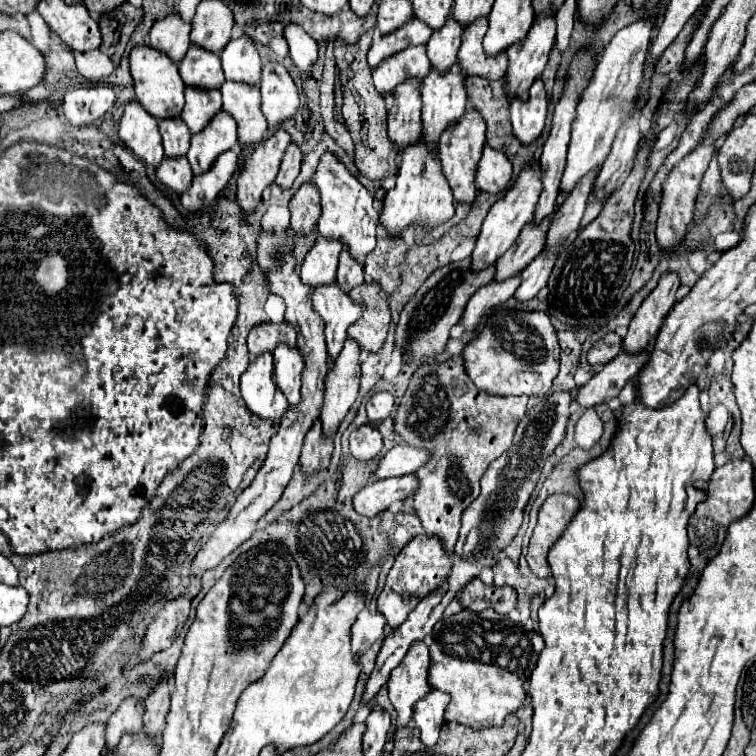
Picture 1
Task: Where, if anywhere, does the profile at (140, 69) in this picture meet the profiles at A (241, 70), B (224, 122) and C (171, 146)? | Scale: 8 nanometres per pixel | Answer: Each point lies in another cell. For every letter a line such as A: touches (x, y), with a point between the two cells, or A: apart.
A: apart
B: apart
C: touches (169, 118)

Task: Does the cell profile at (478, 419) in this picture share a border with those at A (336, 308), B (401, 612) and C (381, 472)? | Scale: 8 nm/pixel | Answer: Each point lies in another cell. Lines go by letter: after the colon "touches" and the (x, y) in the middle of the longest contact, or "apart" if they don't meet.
A: apart
B: touches (438, 540)
C: touches (418, 447)

